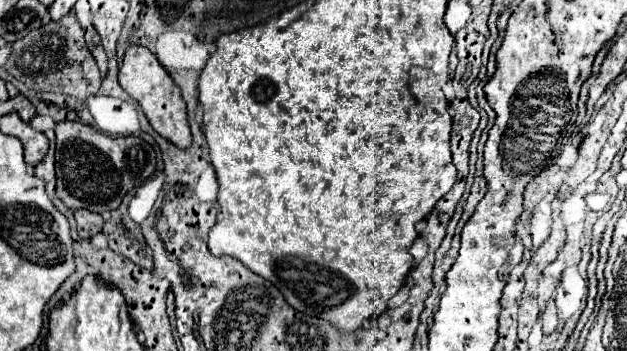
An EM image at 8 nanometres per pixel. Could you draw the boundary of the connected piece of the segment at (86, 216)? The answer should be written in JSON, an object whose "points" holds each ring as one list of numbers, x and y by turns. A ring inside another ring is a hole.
{"points":[[75,210,75,220,77,220,77,232,81,238,91,238,103,228,103,218,89,210]]}

